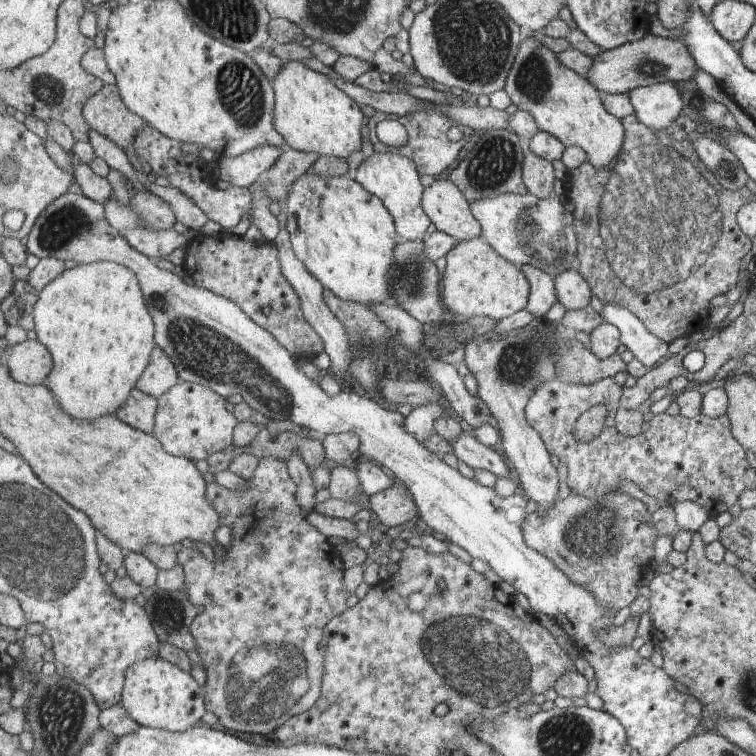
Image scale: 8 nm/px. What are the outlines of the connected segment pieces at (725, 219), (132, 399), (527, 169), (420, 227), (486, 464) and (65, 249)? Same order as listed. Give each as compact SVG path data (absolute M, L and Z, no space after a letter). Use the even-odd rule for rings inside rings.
M693 109L686 110L680 119L677 119L667 128L651 128L643 124L642 120L633 113L623 119L626 128L626 139L623 151L608 167L598 169L593 163L584 162L576 169L567 170L564 178L564 195L575 204L573 226L578 238L577 256L580 260L580 273L589 281L592 291L603 305L607 303L619 303L625 305L637 318L640 318L649 330L662 338L666 343L673 342L676 338L690 336L695 332L702 332L707 327L709 318L709 300L717 294L723 294L736 286L737 272L741 258L749 252L751 241L736 223L735 212L746 202L755 200L753 194L743 186L739 190L730 191L729 188L721 188L717 184L715 174L700 159L696 151L697 137L703 136L702 124L698 122L698 116ZM590 217L589 222L583 223L583 218Z
M135 387L129 395L128 401L119 409L117 416L121 416L127 424L153 434L156 427L156 414L159 399Z
M527 150L524 160L523 176L529 193L547 199L555 190L555 168L550 160L537 156Z
M373 152L370 157L364 158L356 170L355 180L364 185L369 192L384 200L385 206L393 215L400 239L405 241L416 241L423 238L431 224L431 219L422 204L426 188L421 184L419 174L414 160L401 153L395 154L395 152Z
M461 433L458 439L449 442L458 460L473 469L487 469L499 476L511 476L505 458L493 448L483 444L477 436Z
M65 193L55 203L50 204L48 210L37 220L25 242L28 251L39 259L57 257L79 265L109 261L125 265L132 270L133 264L129 264L129 260L133 260L133 252L137 252L137 256L141 256L142 252L129 244L125 236L119 234L108 221L106 214L106 206L87 194ZM129 248L133 248L133 252L129 252Z

